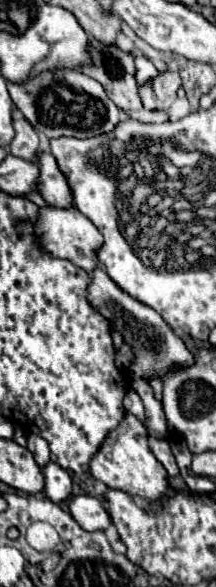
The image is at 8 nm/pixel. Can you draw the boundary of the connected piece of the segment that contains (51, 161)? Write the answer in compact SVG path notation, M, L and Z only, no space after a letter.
M40 153L40 195L54 207L74 207L74 197L70 195L70 185L66 183L66 175L62 175L52 153Z

